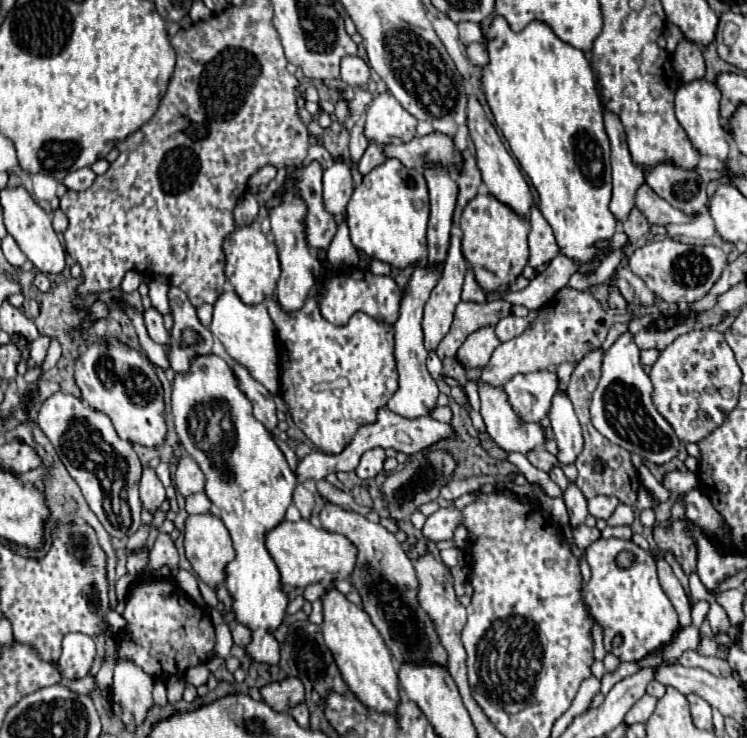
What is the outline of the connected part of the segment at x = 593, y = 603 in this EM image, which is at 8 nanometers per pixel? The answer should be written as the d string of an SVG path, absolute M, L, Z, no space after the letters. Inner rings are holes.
M600 538L600 540L604 542L596 540L586 548L586 562L592 570L592 578L582 588L584 600L590 606L592 616L604 628L606 652L614 654L624 662L638 662L646 654L662 650L674 638L674 634L680 628L678 614L668 596L664 594L664 590L660 588L654 558L646 550L636 546L632 540L618 540L618 538L610 540ZM622 550L628 550L636 556L636 564L632 566L632 570L620 570L616 566L614 558ZM616 636L622 638L620 646L612 644Z

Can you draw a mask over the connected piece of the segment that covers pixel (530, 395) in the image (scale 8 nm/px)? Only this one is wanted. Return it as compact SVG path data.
M538 370L532 374L516 374L504 386L514 412L524 422L540 422L558 392L558 374L554 370Z

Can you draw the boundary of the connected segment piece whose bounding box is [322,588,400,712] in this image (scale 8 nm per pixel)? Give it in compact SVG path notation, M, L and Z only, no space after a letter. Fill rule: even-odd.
M328 588L322 596L324 606L324 642L330 648L336 666L342 672L342 678L350 686L350 690L356 694L356 698L382 712L394 712L396 704L400 700L398 694L398 676L394 660L380 636L380 632L374 628L370 616L356 604L352 604L340 590Z

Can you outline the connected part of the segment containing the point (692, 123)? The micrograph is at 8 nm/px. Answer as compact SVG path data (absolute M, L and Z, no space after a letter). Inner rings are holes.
M706 80L686 82L678 88L674 104L676 104L676 118L678 118L680 126L686 130L686 134L688 134L690 142L694 144L694 148L700 154L716 156L722 162L726 162L726 158L728 158L728 134L724 132L724 124L722 124L722 118L718 114L720 90L716 88L716 84L706 82Z

